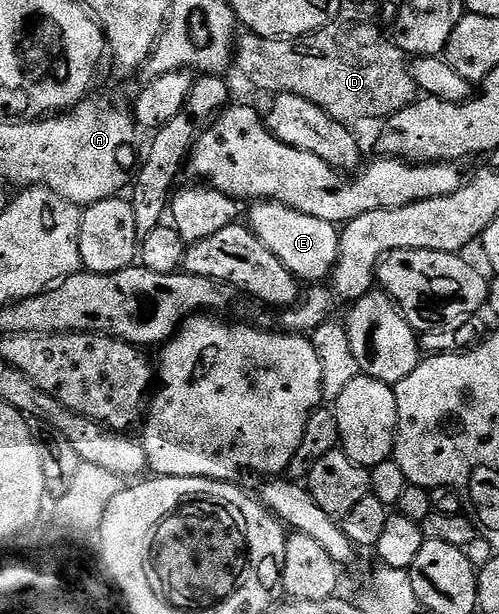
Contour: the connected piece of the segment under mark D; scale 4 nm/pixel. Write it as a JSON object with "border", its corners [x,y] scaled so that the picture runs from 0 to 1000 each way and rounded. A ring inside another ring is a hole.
{"border":[[[675,31],[615,54],[611,60],[527,60],[503,50],[479,55],[469,75],[469,106],[513,145],[531,145],[537,155],[579,151],[621,161],[653,187],[677,200],[713,207],[719,197],[754,197],[788,191],[836,163],[838,147],[826,127],[820,94],[794,75],[776,52],[762,54],[754,41],[711,41],[705,34]]]}

